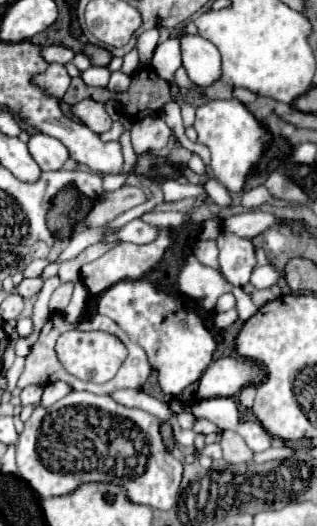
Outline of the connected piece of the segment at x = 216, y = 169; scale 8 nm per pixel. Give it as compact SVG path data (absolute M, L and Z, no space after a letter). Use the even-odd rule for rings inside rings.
M237 99L207 101L205 105L197 107L195 131L199 133L199 143L207 145L209 151L211 151L211 171L213 171L213 175L229 191L235 191L235 193L243 189L243 183L245 183L245 177L247 177L249 169L261 159L265 143L271 137L269 131ZM207 125L221 125L221 127L207 127Z

